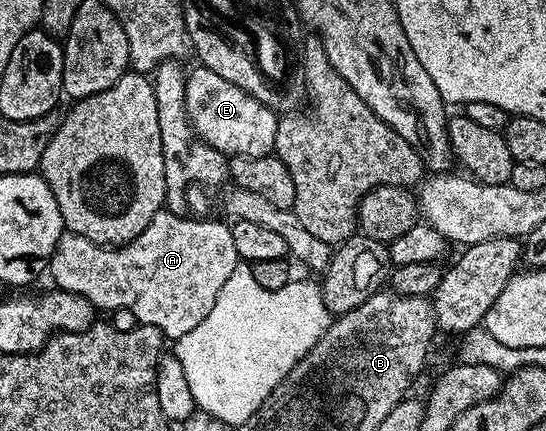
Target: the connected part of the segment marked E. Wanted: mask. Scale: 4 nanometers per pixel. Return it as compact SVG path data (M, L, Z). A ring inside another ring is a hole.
M203 67L187 74L186 103L188 115L199 138L225 155L269 156L276 148L277 114L272 114L271 104L259 101L242 87L214 75Z

